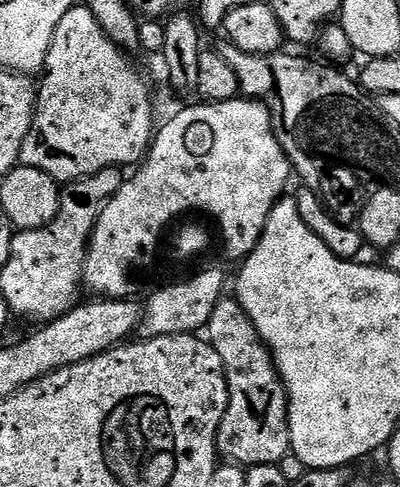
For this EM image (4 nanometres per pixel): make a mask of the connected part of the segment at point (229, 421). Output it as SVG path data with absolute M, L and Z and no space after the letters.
M222 297L218 305L214 305L206 339L218 357L222 357L228 382L228 404L218 429L217 452L227 462L239 463L245 469L271 463L279 465L282 457L290 454L292 446L288 428L288 394L284 380L276 372L272 354L235 297Z

